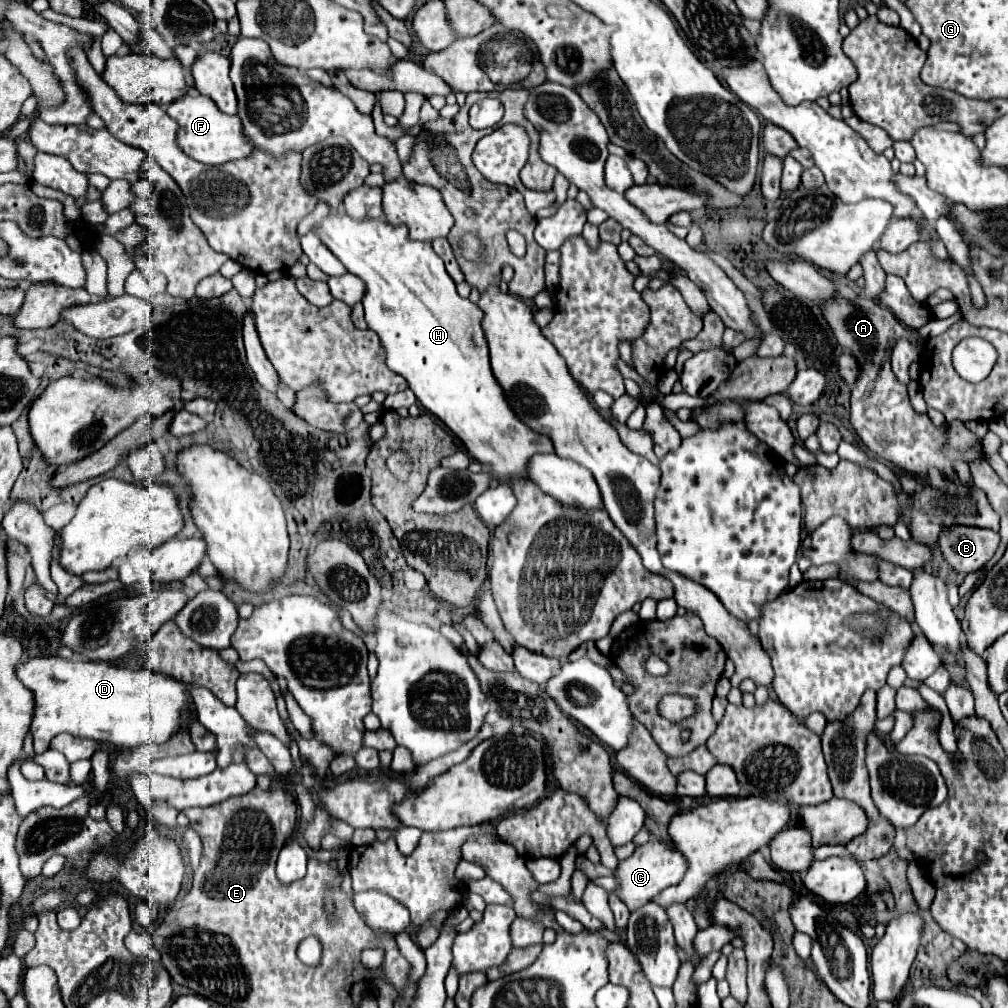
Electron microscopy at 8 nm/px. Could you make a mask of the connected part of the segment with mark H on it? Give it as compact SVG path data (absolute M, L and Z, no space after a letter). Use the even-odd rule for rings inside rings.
M330 210L328 216L314 226L314 232L318 232L322 242L348 272L366 282L366 296L362 302L366 322L370 330L378 332L382 346L386 348L386 364L390 370L406 378L418 402L440 418L452 434L460 438L466 452L476 462L490 468L490 474L496 480L528 478L530 458L534 454L554 452L554 444L548 436L542 436L522 424L506 404L506 396L490 370L488 344L482 332L482 310L456 292L454 280L448 276L442 258L432 250L432 244L408 240L406 226L394 228L384 220L354 220L342 210Z

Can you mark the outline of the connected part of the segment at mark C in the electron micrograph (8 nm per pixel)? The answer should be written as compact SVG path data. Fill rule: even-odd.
M650 840L644 846L638 846L634 854L622 862L618 862L618 868L614 870L614 878L618 880L618 888L614 894L628 906L630 912L640 908L642 904L650 902L654 896L658 896L664 888L674 886L682 880L686 874L686 858L680 852L674 852L660 840Z

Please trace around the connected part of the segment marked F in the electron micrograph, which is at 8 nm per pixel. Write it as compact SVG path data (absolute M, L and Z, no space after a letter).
M186 94L182 100L174 100L174 104L168 104L166 108L168 116L174 118L180 124L178 130L178 146L194 160L210 166L226 164L232 160L242 160L254 152L250 144L246 144L246 136L242 132L242 122L238 116L228 116L218 110L214 102L208 100L208 96L202 94Z

